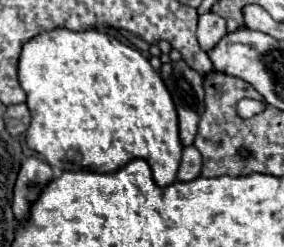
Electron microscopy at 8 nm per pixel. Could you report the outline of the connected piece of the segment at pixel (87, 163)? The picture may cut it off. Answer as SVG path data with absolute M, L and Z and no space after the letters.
M96 29L44 31L24 43L18 59L18 81L28 97L26 105L32 113L26 143L32 151L44 155L48 165L62 171L114 173L132 159L144 159L160 187L176 181L182 155L176 109L160 75L138 49Z

